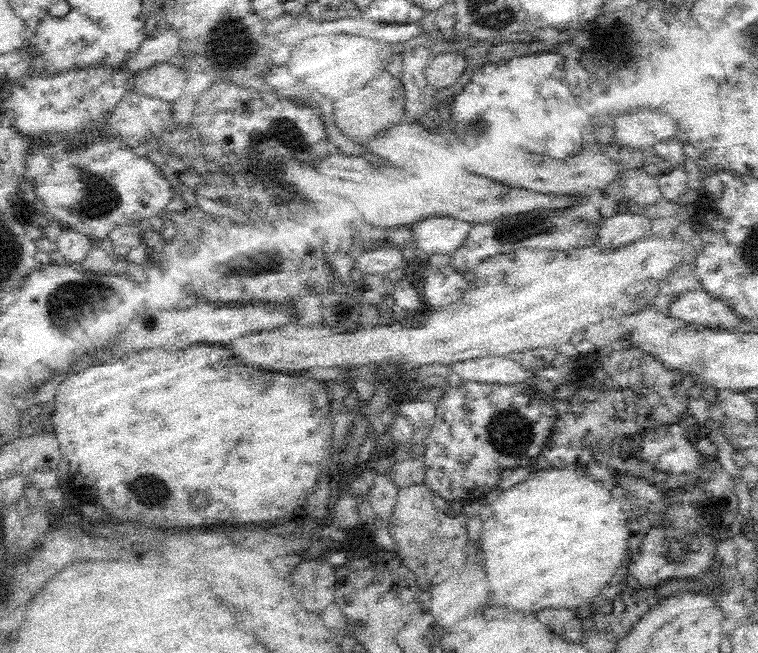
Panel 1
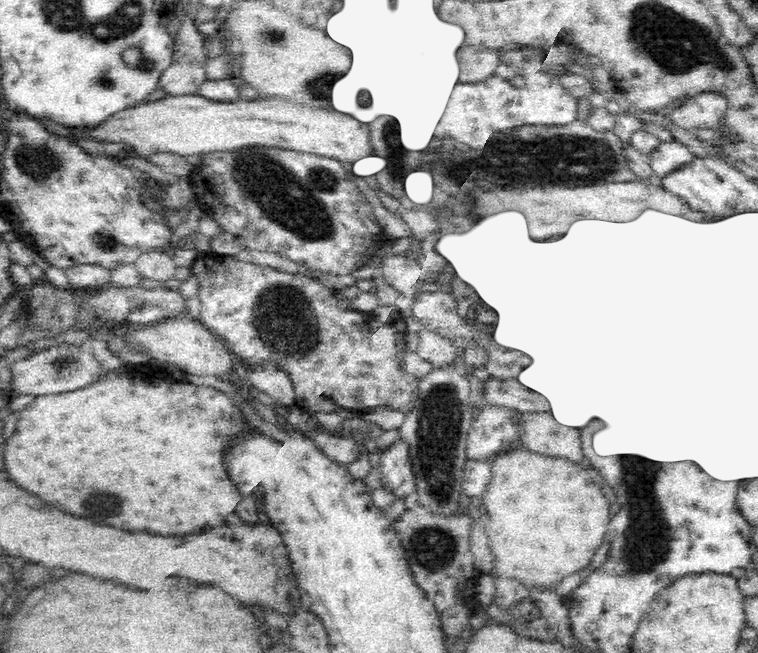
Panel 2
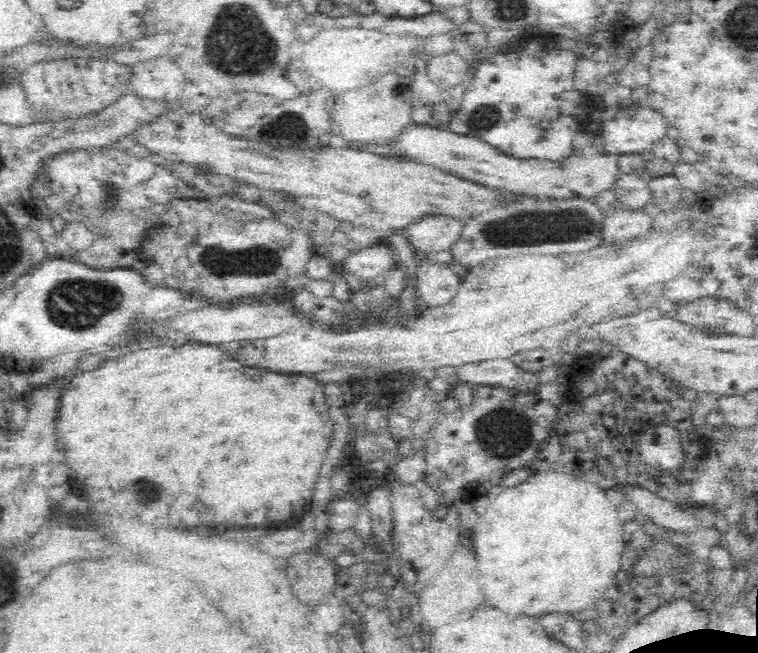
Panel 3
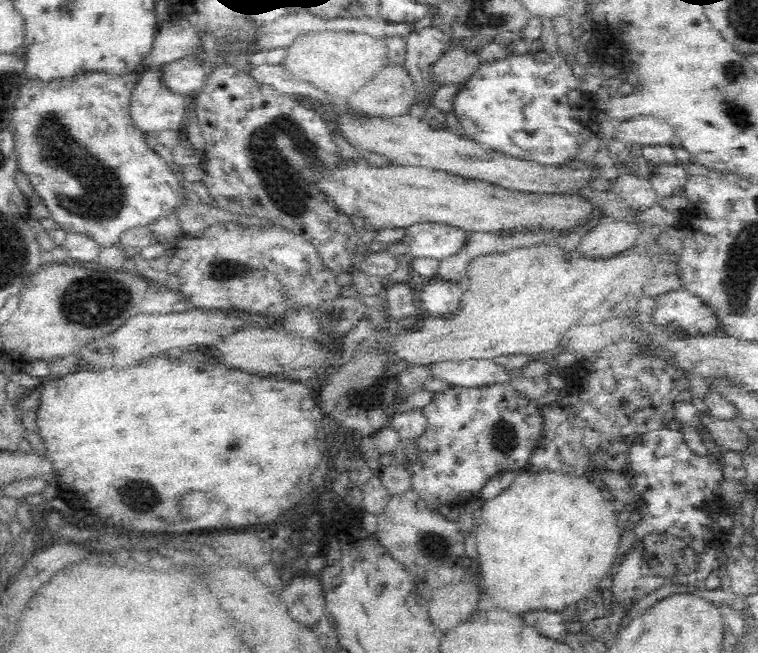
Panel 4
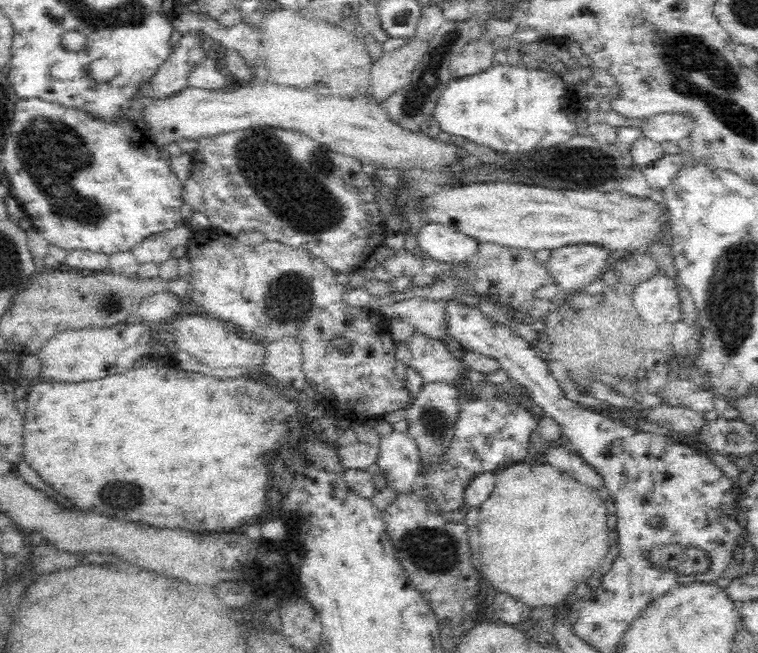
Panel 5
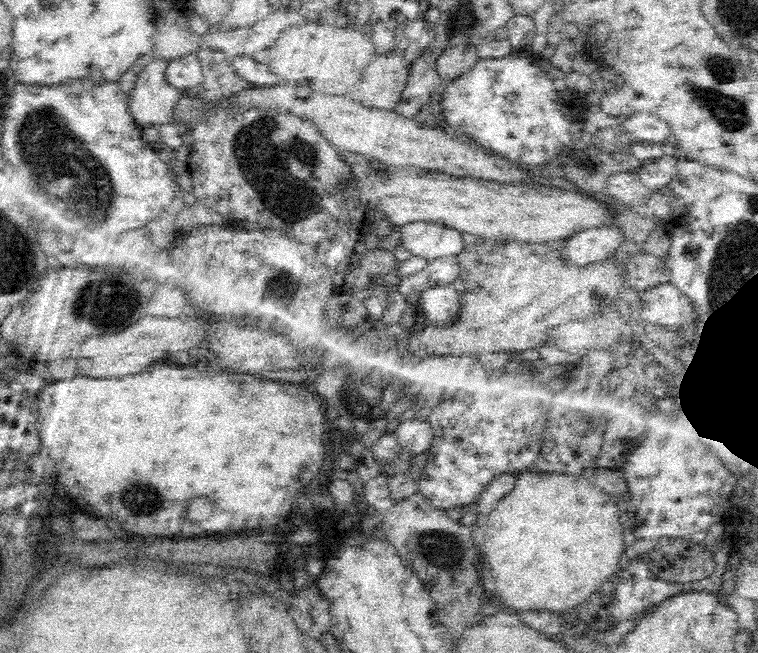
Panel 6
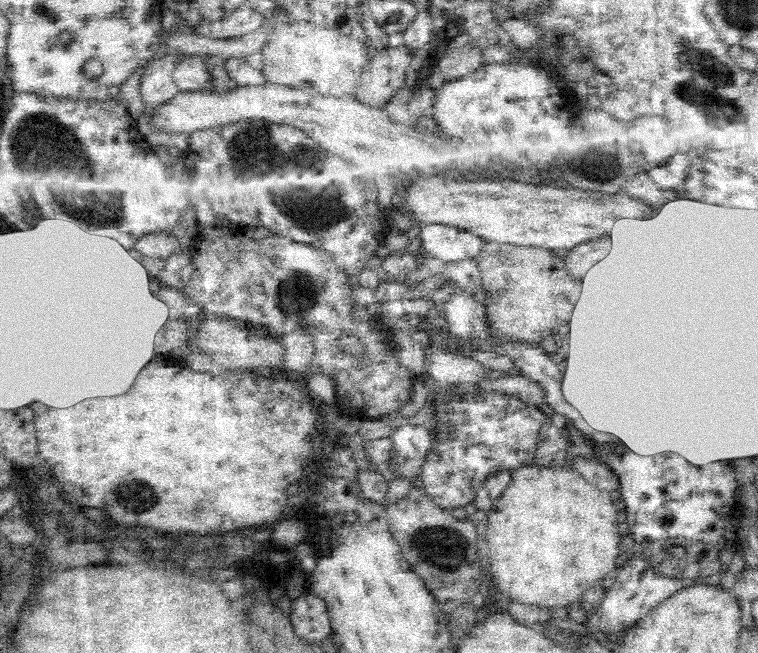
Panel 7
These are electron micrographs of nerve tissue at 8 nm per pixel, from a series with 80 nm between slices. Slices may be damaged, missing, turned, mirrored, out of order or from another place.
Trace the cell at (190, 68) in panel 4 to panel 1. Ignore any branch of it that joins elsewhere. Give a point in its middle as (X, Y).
(162, 82)

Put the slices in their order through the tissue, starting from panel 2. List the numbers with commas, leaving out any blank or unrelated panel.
2, 5, 7, 6, 4, 1, 3

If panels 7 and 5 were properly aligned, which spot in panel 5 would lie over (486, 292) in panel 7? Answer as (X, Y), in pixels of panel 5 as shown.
(478, 292)

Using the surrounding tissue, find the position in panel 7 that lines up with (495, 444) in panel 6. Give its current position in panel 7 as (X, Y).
(496, 441)

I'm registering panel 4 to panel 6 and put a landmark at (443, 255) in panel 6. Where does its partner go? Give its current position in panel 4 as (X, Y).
(450, 258)

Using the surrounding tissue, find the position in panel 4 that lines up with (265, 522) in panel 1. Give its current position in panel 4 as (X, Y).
(258, 525)

